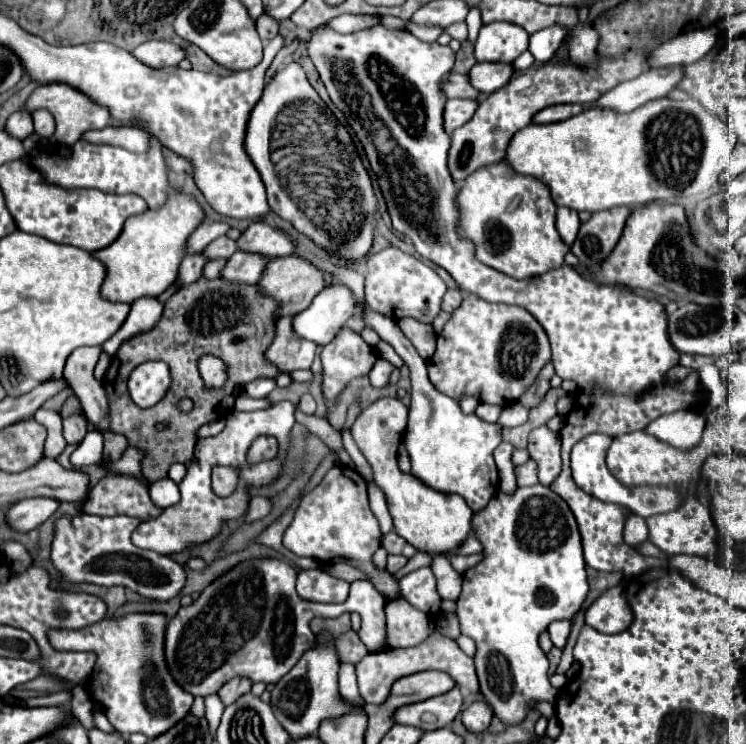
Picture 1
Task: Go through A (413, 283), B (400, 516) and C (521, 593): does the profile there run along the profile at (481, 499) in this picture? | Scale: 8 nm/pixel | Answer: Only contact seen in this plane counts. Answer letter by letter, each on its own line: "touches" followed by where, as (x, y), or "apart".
A: touches (380, 313)
B: touches (443, 493)
C: touches (487, 504)

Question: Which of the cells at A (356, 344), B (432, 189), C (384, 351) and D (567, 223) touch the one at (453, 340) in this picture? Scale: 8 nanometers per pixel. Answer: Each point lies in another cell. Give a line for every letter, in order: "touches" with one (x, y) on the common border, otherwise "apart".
A: apart
B: touches (526, 310)
C: apart
D: apart

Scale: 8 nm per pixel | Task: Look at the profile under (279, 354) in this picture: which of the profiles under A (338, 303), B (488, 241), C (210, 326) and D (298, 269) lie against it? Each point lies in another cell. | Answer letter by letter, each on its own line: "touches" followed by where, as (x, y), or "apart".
A: touches (302, 336)
B: apart
C: touches (269, 346)
D: touches (285, 313)

